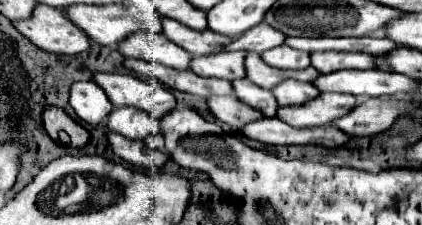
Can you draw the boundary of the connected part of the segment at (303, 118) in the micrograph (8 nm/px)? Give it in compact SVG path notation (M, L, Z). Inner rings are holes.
M320 93L306 103L278 107L276 117L292 127L318 127L342 117L354 107L354 103L356 97L348 93Z

